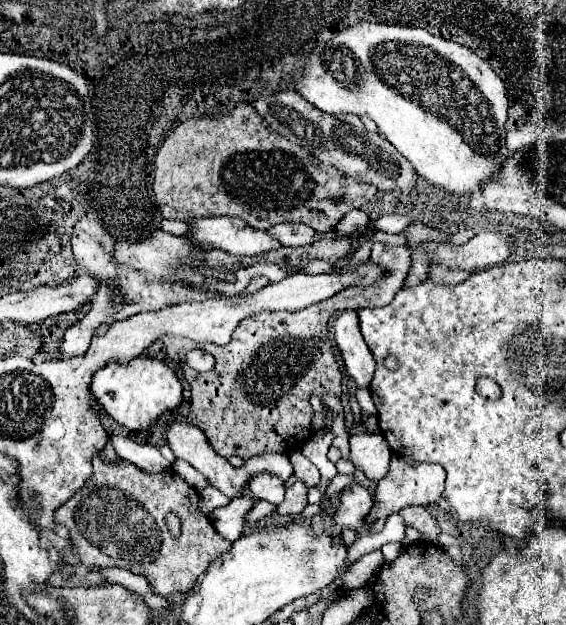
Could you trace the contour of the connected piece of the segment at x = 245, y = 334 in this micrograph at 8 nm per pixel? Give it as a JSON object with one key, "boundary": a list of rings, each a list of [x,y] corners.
{"boundary":[[[375,242],[372,246],[370,260],[387,269],[387,273],[375,286],[367,288],[349,288],[341,290],[329,300],[317,302],[305,310],[297,312],[261,312],[249,318],[243,318],[233,332],[233,338],[225,346],[207,344],[205,350],[211,350],[217,360],[215,366],[223,366],[223,440],[219,440],[217,454],[265,454],[265,452],[285,452],[287,456],[301,450],[303,444],[313,436],[311,420],[313,408],[309,404],[309,396],[331,394],[341,398],[341,370],[333,352],[333,338],[329,334],[329,318],[337,310],[349,308],[377,308],[385,306],[393,300],[397,290],[401,288],[407,272],[411,268],[411,252],[407,245],[390,246]]]}

